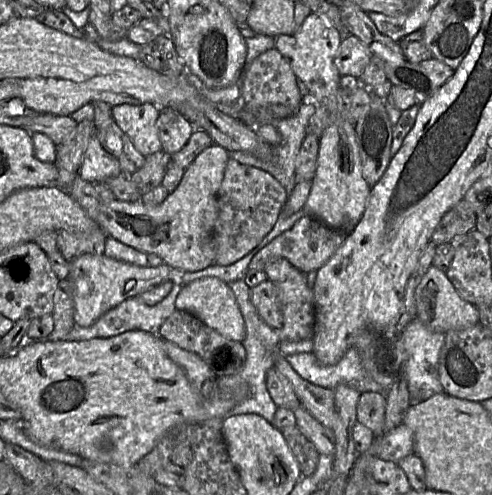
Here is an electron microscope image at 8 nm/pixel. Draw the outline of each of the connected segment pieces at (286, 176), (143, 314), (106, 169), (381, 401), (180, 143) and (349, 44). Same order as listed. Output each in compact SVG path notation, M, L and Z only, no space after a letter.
M303 96L303 103L294 115L272 123L280 135L280 141L273 145L270 160L264 161L243 151L231 152L230 158L269 173L280 182L289 197L296 185L296 159L307 134L310 115L317 106L319 102L314 97Z
M173 284L171 292L161 302L154 306L146 305L139 296L129 298L115 308L109 310L91 326L81 327L75 324L68 334L52 331L45 340L83 341L94 338L109 338L130 330L140 330L153 335L158 335L161 325L173 312L175 312L175 300L183 286L185 285Z
M94 135L85 150L79 176L90 183L99 184L122 174L118 160L106 151Z
M366 391L357 403L357 421L369 428L376 436L384 435L387 401L383 394Z
M172 107L159 109L157 128L162 149L170 156L186 145L194 130L191 123Z
M346 32L335 57L340 76L359 78L372 57L370 48L355 35Z

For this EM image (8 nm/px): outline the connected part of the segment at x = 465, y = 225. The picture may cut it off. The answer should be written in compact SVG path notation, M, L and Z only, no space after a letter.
M463 198L442 217L431 240L437 246L450 243L455 236L468 233L475 228L476 213Z

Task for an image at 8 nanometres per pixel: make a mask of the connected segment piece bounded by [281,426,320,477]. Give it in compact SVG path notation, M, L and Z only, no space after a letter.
M298 426L284 428L281 433L299 463L303 477L311 476L320 458L316 446L300 431Z

